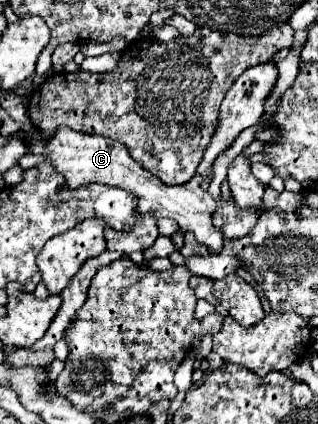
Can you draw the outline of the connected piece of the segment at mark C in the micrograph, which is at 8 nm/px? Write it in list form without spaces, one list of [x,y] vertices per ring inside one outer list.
[[[59,127],[53,139],[43,141],[41,135],[27,137],[29,139],[29,151],[31,153],[43,153],[47,159],[55,165],[55,169],[67,179],[67,185],[71,189],[87,187],[89,183],[103,183],[121,187],[125,191],[131,191],[137,197],[137,213],[151,213],[153,217],[169,217],[175,219],[183,233],[193,233],[195,239],[203,245],[207,245],[213,253],[221,251],[223,247],[223,235],[213,225],[213,211],[215,211],[215,199],[209,195],[209,181],[201,175],[195,175],[189,183],[169,187],[161,183],[155,175],[145,171],[139,163],[135,163],[129,155],[129,151],[113,139],[97,137],[97,135],[85,135],[77,133],[69,127]]]

